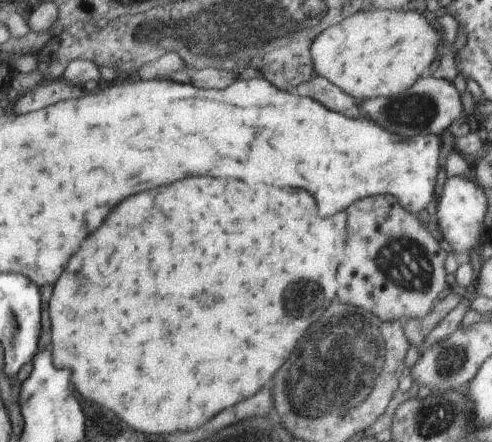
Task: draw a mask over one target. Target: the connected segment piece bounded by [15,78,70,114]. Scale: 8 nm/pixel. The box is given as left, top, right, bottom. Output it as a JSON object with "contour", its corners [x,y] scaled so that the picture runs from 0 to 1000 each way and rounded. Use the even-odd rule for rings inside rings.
{"contour":[[[122,181],[85,186],[73,192],[65,206],[39,217],[33,231],[33,253],[37,258],[53,258],[65,249],[81,249],[93,244],[102,235],[114,235],[122,226],[138,226],[142,222],[142,190]]]}

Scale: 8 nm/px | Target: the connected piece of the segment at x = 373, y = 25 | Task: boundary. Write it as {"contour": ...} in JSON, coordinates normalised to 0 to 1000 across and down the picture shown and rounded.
{"contour":[[[728,25],[657,68],[630,106],[638,158],[722,226],[795,219],[829,204],[886,131],[898,81],[854,25]]]}

